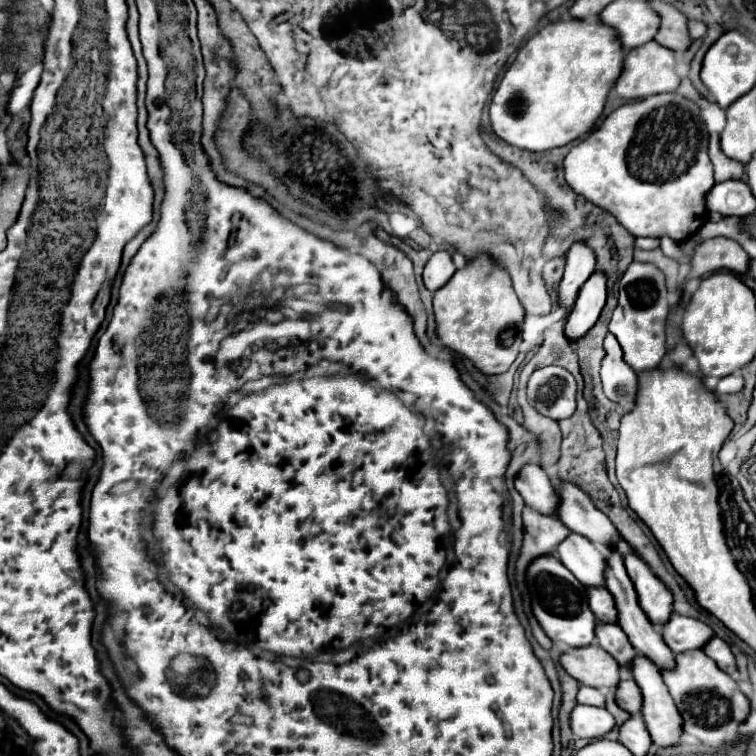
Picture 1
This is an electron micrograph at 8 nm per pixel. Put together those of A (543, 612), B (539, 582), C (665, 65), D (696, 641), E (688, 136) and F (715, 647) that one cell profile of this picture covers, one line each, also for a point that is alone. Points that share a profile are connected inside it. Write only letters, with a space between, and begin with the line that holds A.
A B
C
D
E
F

